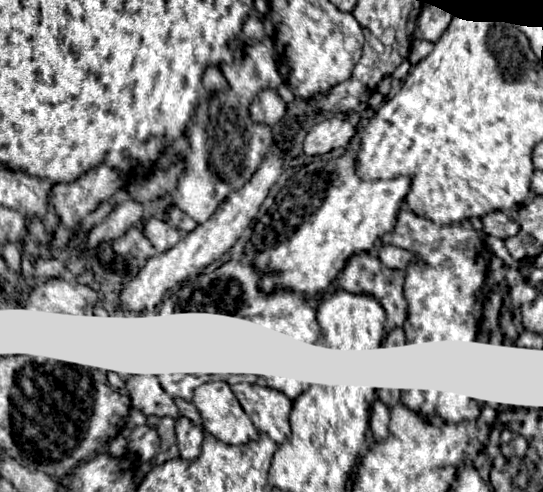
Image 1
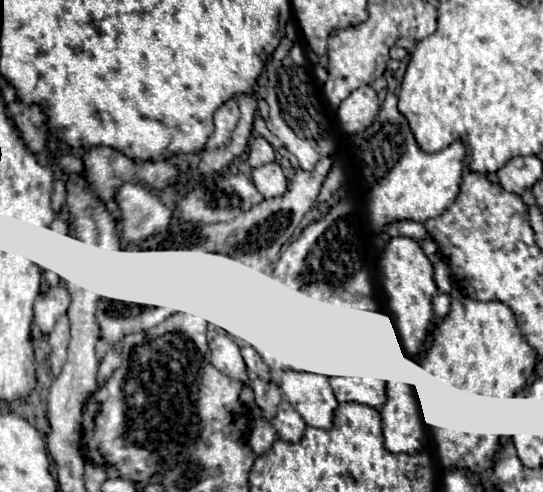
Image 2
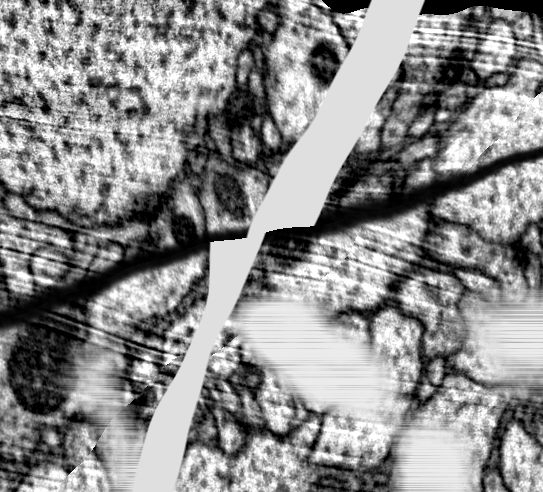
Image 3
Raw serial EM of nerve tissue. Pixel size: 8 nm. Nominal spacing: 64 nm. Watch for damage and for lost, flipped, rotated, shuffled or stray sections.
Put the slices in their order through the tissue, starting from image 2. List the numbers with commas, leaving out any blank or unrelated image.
2, 1, 3

